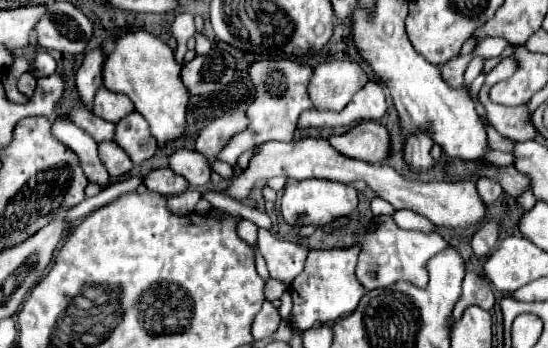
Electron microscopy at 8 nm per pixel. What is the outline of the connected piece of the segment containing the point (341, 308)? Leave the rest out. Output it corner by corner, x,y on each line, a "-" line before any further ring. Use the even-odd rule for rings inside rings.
355,243
347,249
325,249
309,251
305,269
297,279
293,279
289,293
293,297
293,321
299,329
311,329
313,323
335,323
345,315
351,315
365,295
365,287
355,277
357,259
361,253
361,243

